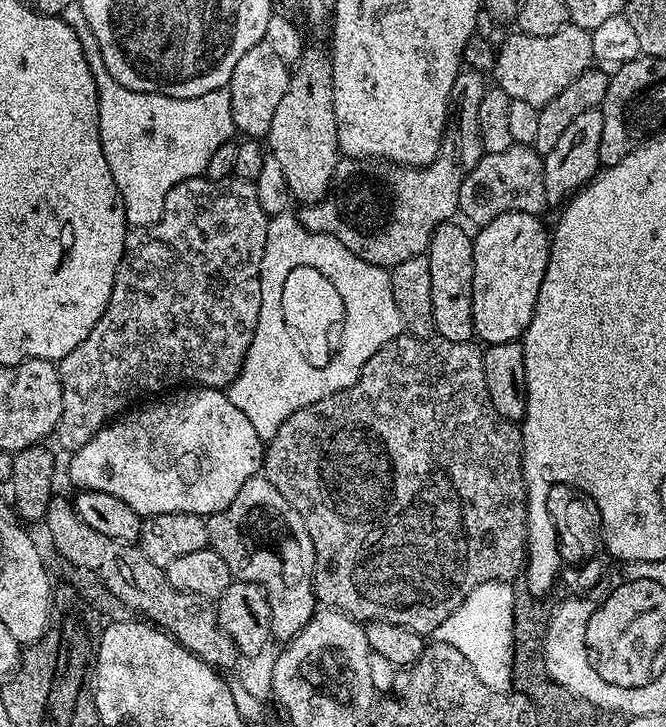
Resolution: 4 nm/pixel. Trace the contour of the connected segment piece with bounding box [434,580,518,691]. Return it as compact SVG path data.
M491 580L474 586L474 590L466 594L462 606L458 606L458 610L454 610L434 633L439 643L454 646L454 650L466 658L479 683L494 691L508 688L508 640L517 635L514 622L518 619L516 592L512 587L511 583L502 580Z

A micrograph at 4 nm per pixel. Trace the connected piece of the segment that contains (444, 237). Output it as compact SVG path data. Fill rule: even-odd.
M463 223L440 224L428 243L430 262L430 302L434 302L435 335L450 342L469 343L474 336L474 246Z

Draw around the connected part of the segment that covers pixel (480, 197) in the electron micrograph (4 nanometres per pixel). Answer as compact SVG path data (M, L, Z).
M513 143L506 150L481 156L478 166L474 166L470 174L466 174L466 182L462 182L460 191L458 212L461 217L465 216L463 219L469 225L483 226L494 222L494 218L511 212L540 216L543 208L548 207L543 156L527 144Z

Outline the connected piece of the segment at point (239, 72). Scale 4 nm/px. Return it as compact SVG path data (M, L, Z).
M265 40L250 46L250 50L246 50L242 58L238 58L238 66L234 66L234 74L229 78L226 87L230 93L230 114L234 118L236 132L242 134L241 137L267 137L270 122L274 122L274 110L278 110L282 94L286 94L289 75L289 64L278 58L278 53Z

